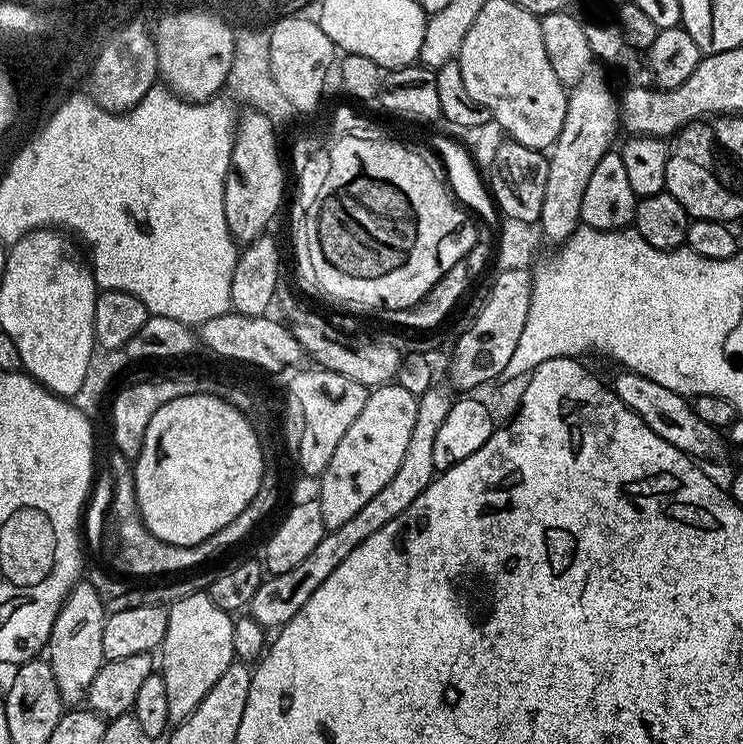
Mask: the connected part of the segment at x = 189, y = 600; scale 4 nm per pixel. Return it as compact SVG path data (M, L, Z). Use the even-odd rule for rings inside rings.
M207 591L191 592L186 598L175 600L172 604L167 605L168 625L162 645L164 652L164 669L162 675L166 682L166 703L170 710L168 715L169 725L175 726L180 724L210 694L214 682L226 674L226 670L234 663L234 626L232 625L233 617L222 611L208 596Z

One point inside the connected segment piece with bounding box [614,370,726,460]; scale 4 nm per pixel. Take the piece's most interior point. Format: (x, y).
(671, 416)

